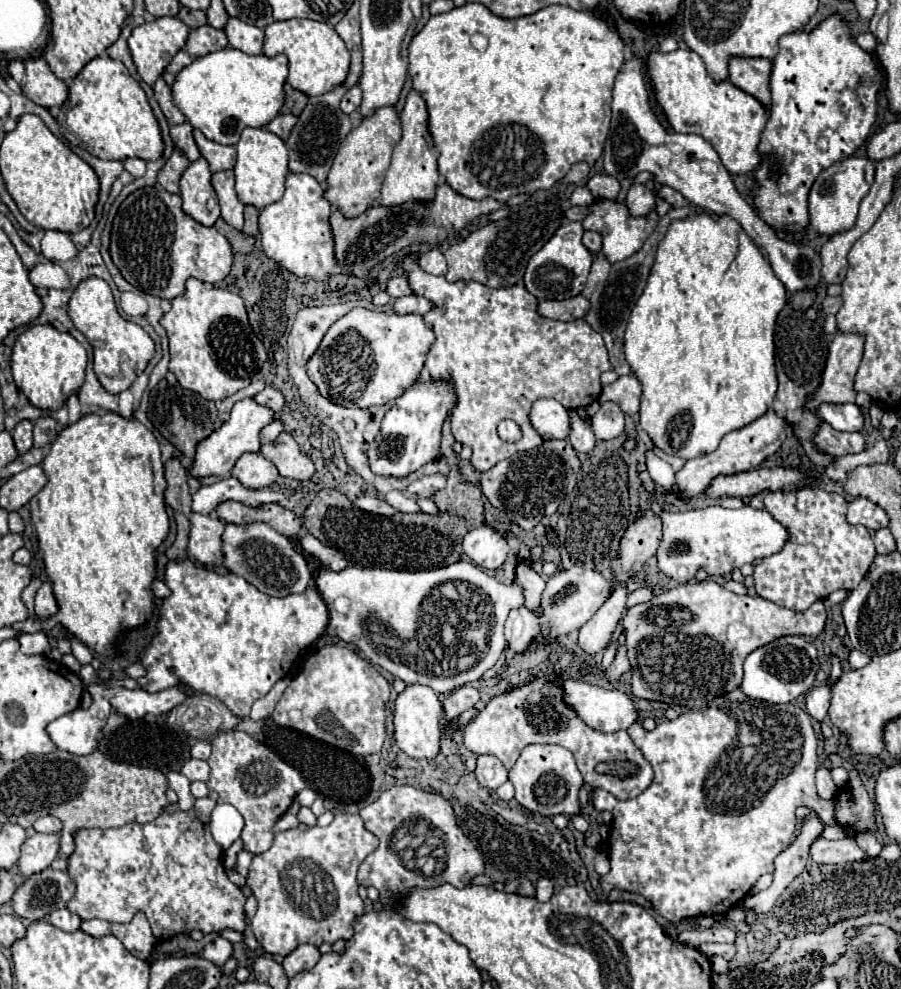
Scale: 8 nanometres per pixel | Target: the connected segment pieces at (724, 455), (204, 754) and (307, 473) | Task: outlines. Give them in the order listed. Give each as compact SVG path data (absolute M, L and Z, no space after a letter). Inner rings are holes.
M769 410L767 414L763 414L759 420L751 422L749 426L745 426L741 430L735 430L735 432L729 432L721 440L721 444L719 444L719 448L715 452L687 460L685 466L675 474L679 488L687 496L695 498L695 496L699 496L701 492L707 490L709 482L713 478L717 478L717 474L737 474L741 470L751 470L751 468L759 466L767 456L771 456L771 454L775 454L779 450L779 446L783 444L785 436L787 436L787 430L789 430L787 422L781 420L773 410Z
M197 740L191 748L191 756L199 760L207 760L211 754L211 742L209 740Z
M283 432L275 442L261 446L259 452L277 466L283 478L309 480L315 472L311 456L305 454L295 442L295 438L287 432Z

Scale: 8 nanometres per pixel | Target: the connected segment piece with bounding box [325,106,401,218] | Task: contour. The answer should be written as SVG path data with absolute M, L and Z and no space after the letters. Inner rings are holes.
M383 106L381 110L377 110L377 114L373 114L373 118L361 118L361 124L353 128L341 142L341 148L327 176L329 190L325 192L325 198L349 218L359 216L369 206L373 206L381 194L391 154L399 140L401 140L401 122L395 106Z

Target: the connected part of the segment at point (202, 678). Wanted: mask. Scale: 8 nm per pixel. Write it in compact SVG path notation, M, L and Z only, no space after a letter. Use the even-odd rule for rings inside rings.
M191 558L183 562L169 562L165 570L165 584L173 594L163 600L157 636L141 656L141 664L147 668L147 674L139 678L139 682L151 692L163 692L179 684L191 686L197 692L219 698L231 712L239 716L249 716L251 704L265 696L277 680L285 678L301 650L313 644L329 622L327 606L315 588L307 588L303 594L273 598L259 592L241 576L217 574L203 566L197 568Z

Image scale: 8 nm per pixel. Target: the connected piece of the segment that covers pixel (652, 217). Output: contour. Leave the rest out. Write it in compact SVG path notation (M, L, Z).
M599 200L599 202L595 202L591 206L591 214L583 220L583 228L585 230L595 230L595 232L599 232L603 236L603 250L601 250L601 254L611 264L615 264L619 260L629 258L631 254L635 254L643 246L647 236L655 230L657 222L659 222L659 216L655 212L645 216L645 218L631 218L627 208L625 208L625 204L615 204L611 200Z

